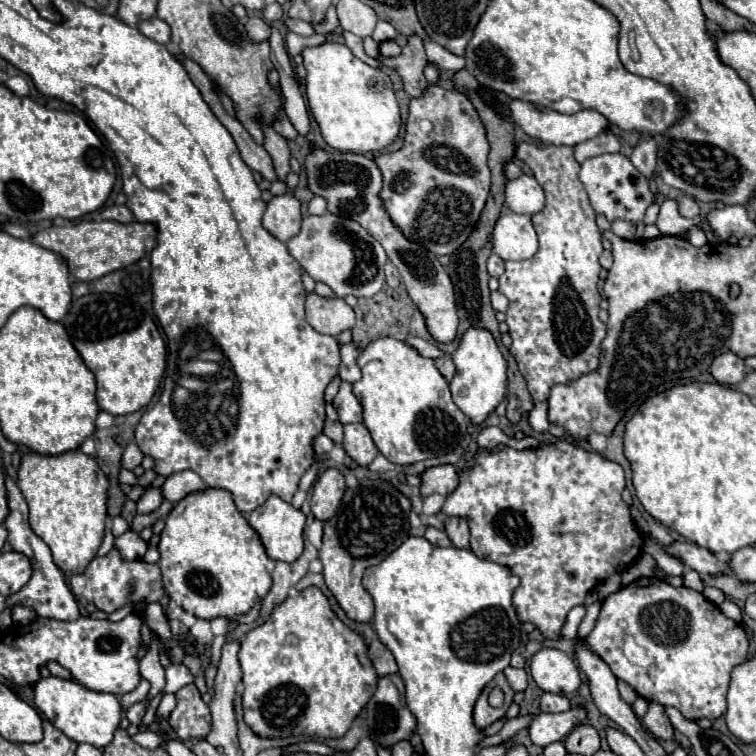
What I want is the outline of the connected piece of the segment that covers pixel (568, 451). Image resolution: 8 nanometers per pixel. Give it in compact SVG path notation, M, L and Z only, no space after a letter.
M566 441L524 451L510 447L500 451L478 449L458 475L460 485L446 497L442 513L468 521L472 553L476 557L508 567L520 579L520 585L512 593L512 607L520 623L530 621L546 639L562 639L560 631L568 611L582 605L600 581L624 571L628 563L634 563L642 555L644 537L620 497L626 485L624 469L598 453Z

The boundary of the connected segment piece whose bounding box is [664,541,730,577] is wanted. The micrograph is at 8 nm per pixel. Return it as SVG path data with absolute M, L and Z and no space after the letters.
M674 541L670 545L664 545L664 551L670 553L672 557L678 557L684 565L688 565L690 569L698 571L702 577L706 575L720 575L720 573L728 573L728 561L718 561L708 549L698 547L694 543L680 543Z

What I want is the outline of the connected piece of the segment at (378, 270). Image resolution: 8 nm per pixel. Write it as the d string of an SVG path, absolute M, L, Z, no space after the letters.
M328 211L324 215L308 215L302 221L300 233L292 237L286 247L314 281L326 283L338 297L372 297L384 287L384 265L388 257L382 245L352 219Z

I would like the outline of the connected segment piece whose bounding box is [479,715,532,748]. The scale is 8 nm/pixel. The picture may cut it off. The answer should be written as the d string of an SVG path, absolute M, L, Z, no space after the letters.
M518 715L518 717L514 719L507 720L501 731L495 735L486 736L484 740L479 744L479 748L507 742L509 739L514 737L518 731L526 729L526 727L530 725L530 721L532 721L532 717L530 717L530 715L526 715L526 717Z

